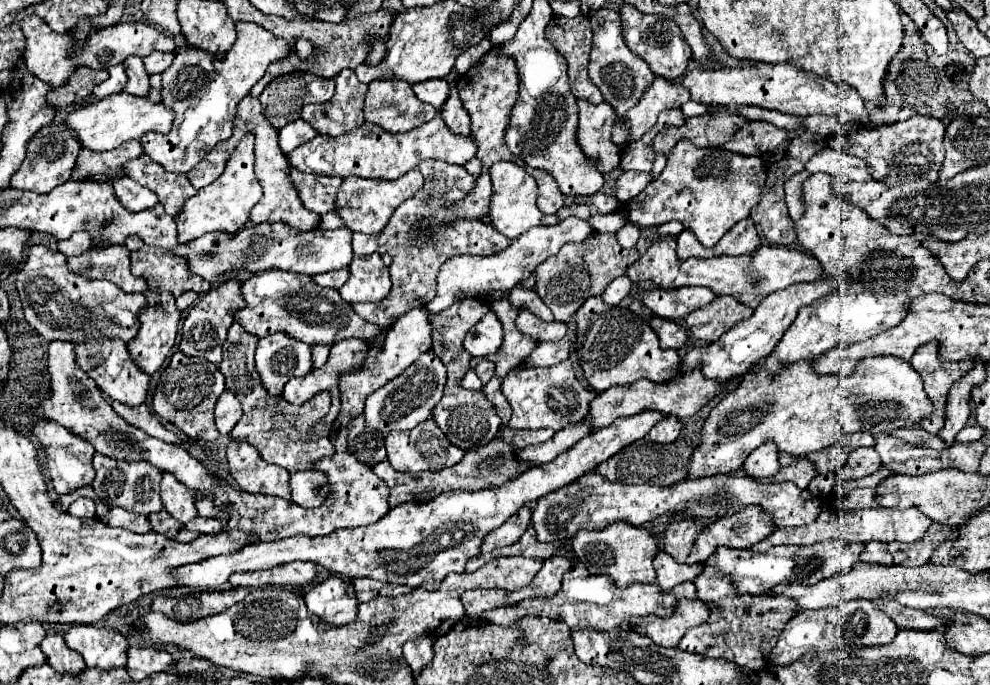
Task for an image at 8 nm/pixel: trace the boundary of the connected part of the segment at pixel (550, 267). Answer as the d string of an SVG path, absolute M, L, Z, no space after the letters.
M589 235L581 243L565 243L561 251L537 267L537 293L553 311L555 319L569 321L575 311L593 295L603 295L615 277L625 277L627 267L639 259L637 249L623 249L615 235Z

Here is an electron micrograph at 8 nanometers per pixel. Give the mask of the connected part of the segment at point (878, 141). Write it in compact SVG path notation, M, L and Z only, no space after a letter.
M913 115L907 121L899 121L885 127L873 127L873 129L867 129L859 123L845 123L835 133L831 147L867 161L871 175L887 185L897 185L899 181L911 183L917 179L935 181L939 177L939 167L945 157L943 135L945 135L945 125L939 119Z

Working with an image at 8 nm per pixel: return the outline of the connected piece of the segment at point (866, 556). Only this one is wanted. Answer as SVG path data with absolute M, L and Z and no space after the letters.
M877 541L867 543L865 551L861 553L861 561L877 561L877 563L889 565L891 563L891 553L887 551L887 543L877 543Z

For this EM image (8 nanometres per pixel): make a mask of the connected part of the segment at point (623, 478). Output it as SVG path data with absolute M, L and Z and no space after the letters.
M699 415L683 419L683 429L681 429L681 435L677 437L675 443L659 445L647 437L641 441L635 441L635 443L627 445L623 451L609 457L607 461L599 463L599 467L595 471L601 477L605 477L607 481L619 481L625 485L639 485L639 483L661 485L661 487L675 485L675 483L687 479L685 477L687 475L687 463L689 463L691 453L695 451L695 443L699 441L699 421L701 421Z

